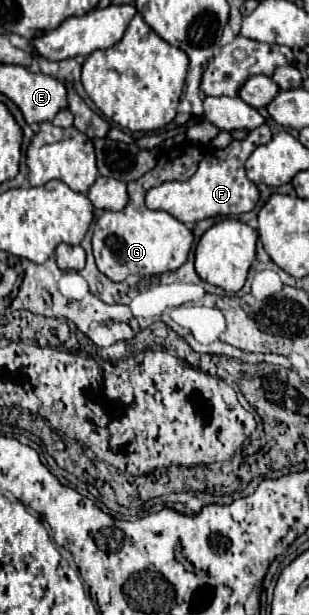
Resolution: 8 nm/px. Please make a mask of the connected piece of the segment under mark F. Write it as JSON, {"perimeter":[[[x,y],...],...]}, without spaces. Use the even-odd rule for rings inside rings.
{"perimeter":[[[264,123],[258,129],[250,131],[246,139],[232,141],[224,149],[214,149],[200,161],[198,171],[188,181],[170,181],[152,187],[146,193],[146,207],[152,211],[166,211],[182,223],[196,223],[216,215],[240,215],[252,211],[260,199],[260,191],[256,183],[252,183],[246,177],[244,161],[256,147],[268,143],[270,139],[272,139],[270,127]]]}

